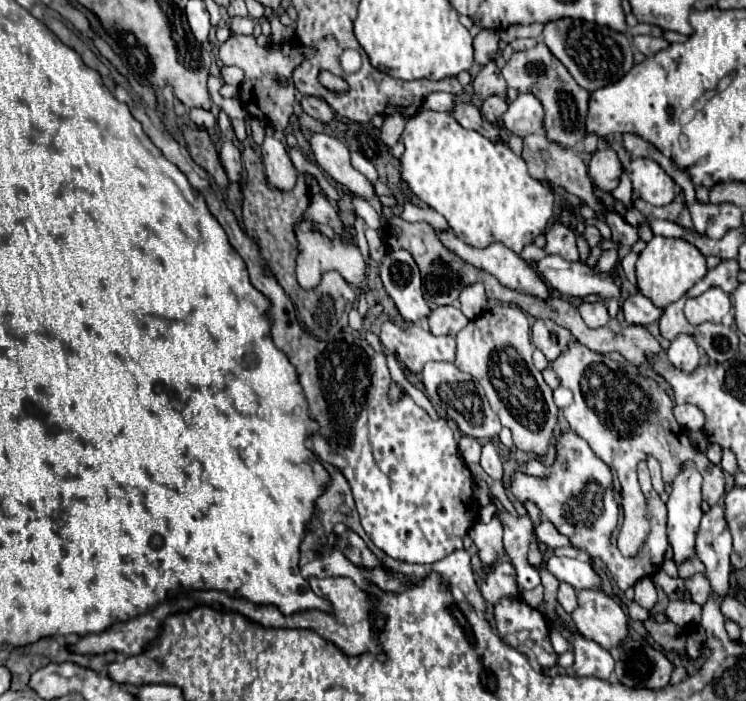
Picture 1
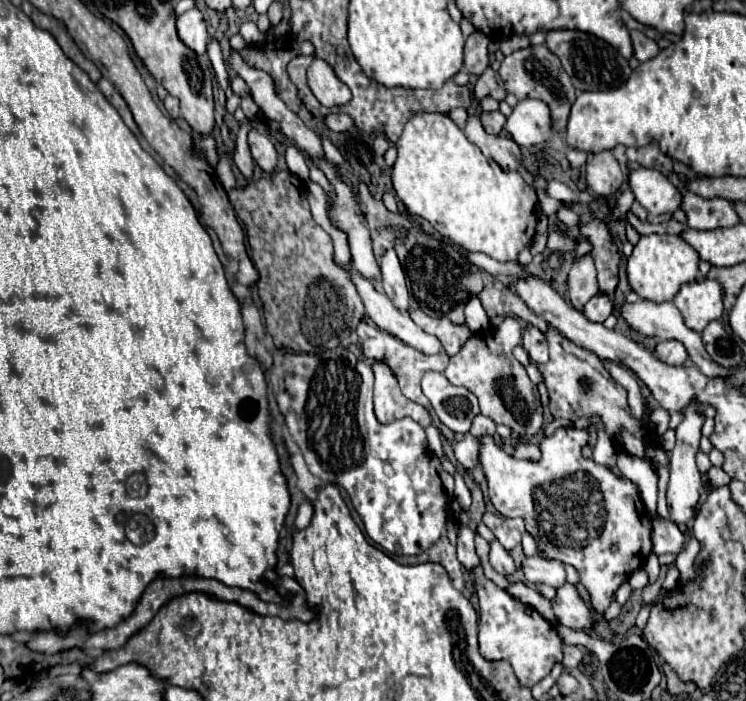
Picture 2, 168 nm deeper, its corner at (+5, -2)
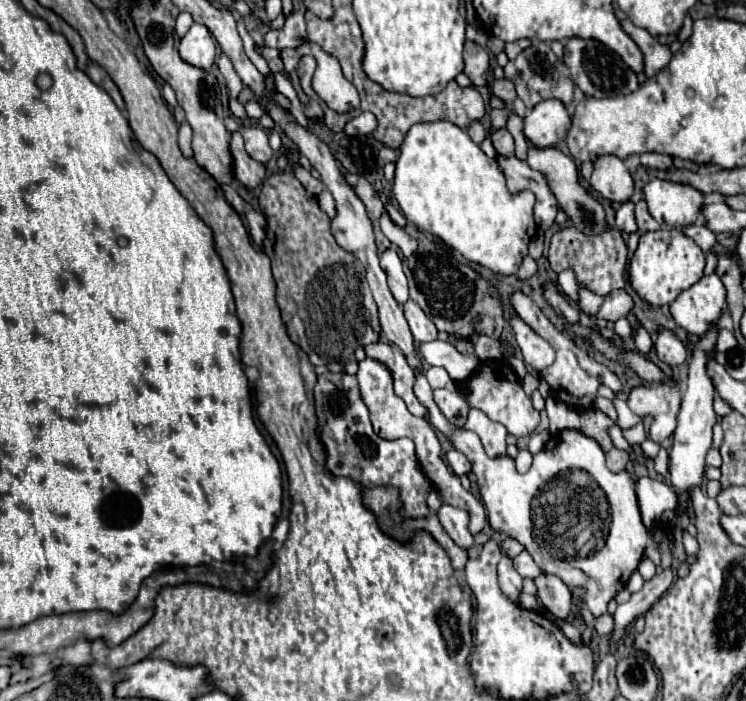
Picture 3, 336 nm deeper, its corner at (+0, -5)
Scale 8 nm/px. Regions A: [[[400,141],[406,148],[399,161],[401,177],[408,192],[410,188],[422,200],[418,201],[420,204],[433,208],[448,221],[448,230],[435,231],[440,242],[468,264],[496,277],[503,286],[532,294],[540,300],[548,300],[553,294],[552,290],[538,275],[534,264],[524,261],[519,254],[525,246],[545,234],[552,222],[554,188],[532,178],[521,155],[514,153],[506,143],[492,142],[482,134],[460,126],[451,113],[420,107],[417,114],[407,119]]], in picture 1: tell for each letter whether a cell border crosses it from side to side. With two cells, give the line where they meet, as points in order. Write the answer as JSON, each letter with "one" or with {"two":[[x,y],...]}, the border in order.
{"A":{"two":[[449,229],[475,247],[484,247],[492,241],[501,241],[518,255]]}}

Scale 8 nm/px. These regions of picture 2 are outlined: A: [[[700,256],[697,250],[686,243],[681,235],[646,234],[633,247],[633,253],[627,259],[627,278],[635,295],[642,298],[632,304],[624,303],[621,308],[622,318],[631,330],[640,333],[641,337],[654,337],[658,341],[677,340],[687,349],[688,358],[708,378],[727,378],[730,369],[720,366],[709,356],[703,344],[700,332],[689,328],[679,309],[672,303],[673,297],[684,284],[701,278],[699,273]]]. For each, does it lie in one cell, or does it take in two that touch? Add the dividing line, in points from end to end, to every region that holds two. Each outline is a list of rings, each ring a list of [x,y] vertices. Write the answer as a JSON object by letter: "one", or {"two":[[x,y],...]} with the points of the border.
{"A":{"two":[[642,299],[650,299],[656,302],[671,301]]}}

